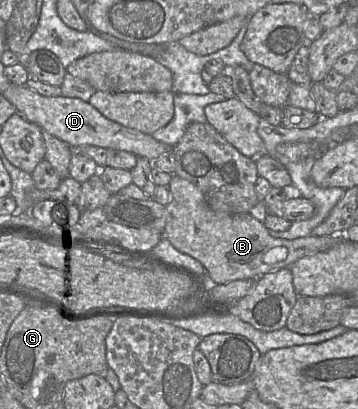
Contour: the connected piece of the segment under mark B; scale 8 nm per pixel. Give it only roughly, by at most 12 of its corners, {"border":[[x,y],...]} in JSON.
{"border":[[173,174],[162,236],[215,284],[257,279],[339,236],[273,238]]}

